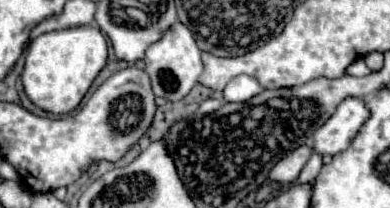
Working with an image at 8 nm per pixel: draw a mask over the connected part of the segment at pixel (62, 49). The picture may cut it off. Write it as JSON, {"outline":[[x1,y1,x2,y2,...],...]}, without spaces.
{"outline":[[94,24,44,32,26,50,26,62,22,72,24,90,38,108,44,108,54,114,68,114,82,102,94,78,106,66,106,60,106,36]]}

